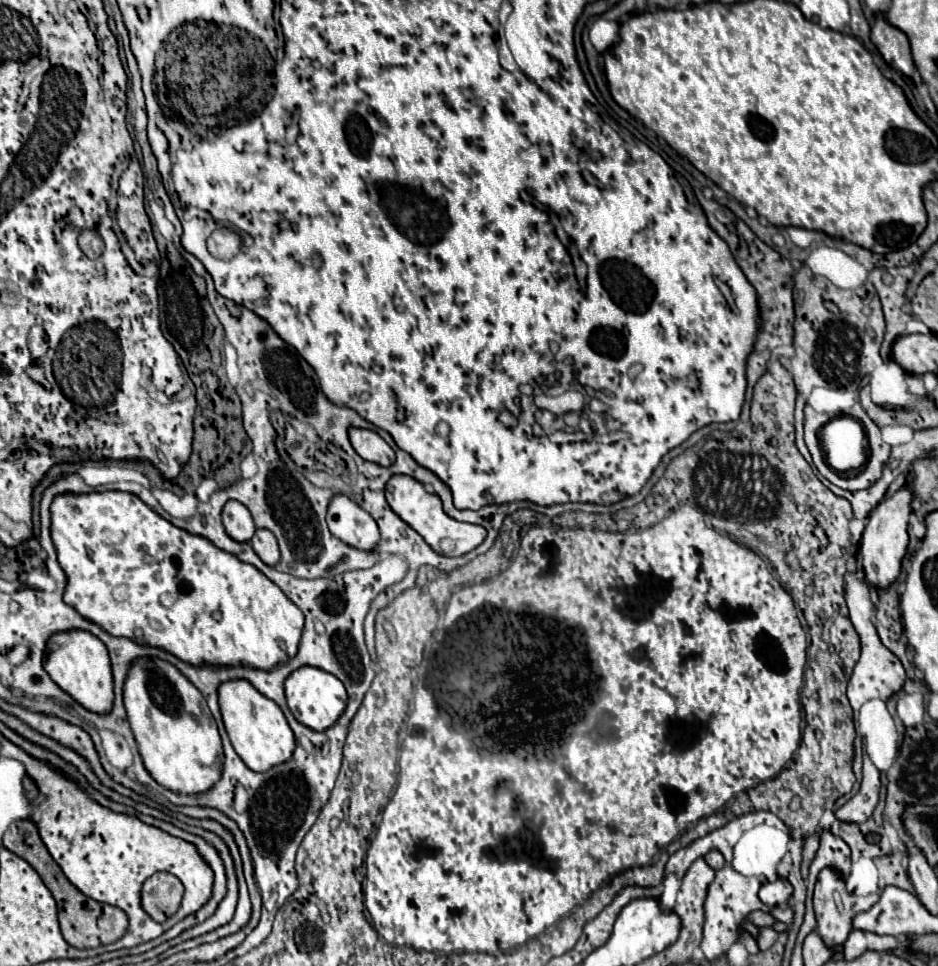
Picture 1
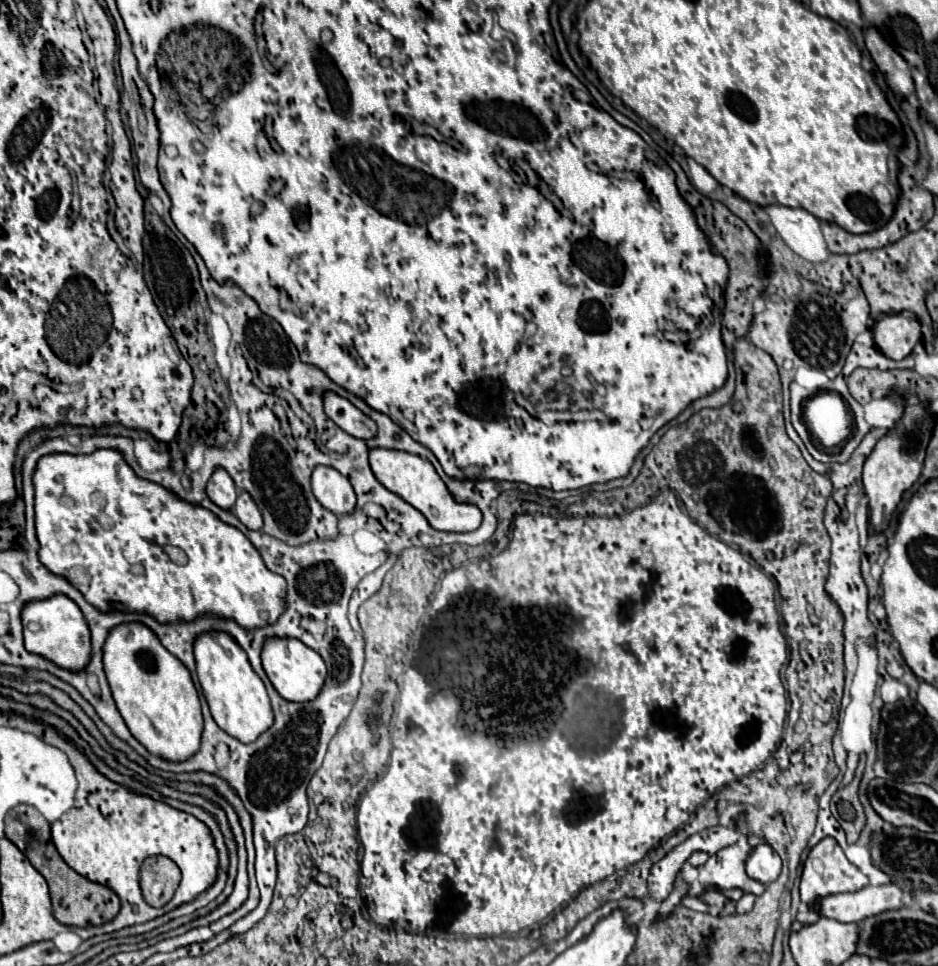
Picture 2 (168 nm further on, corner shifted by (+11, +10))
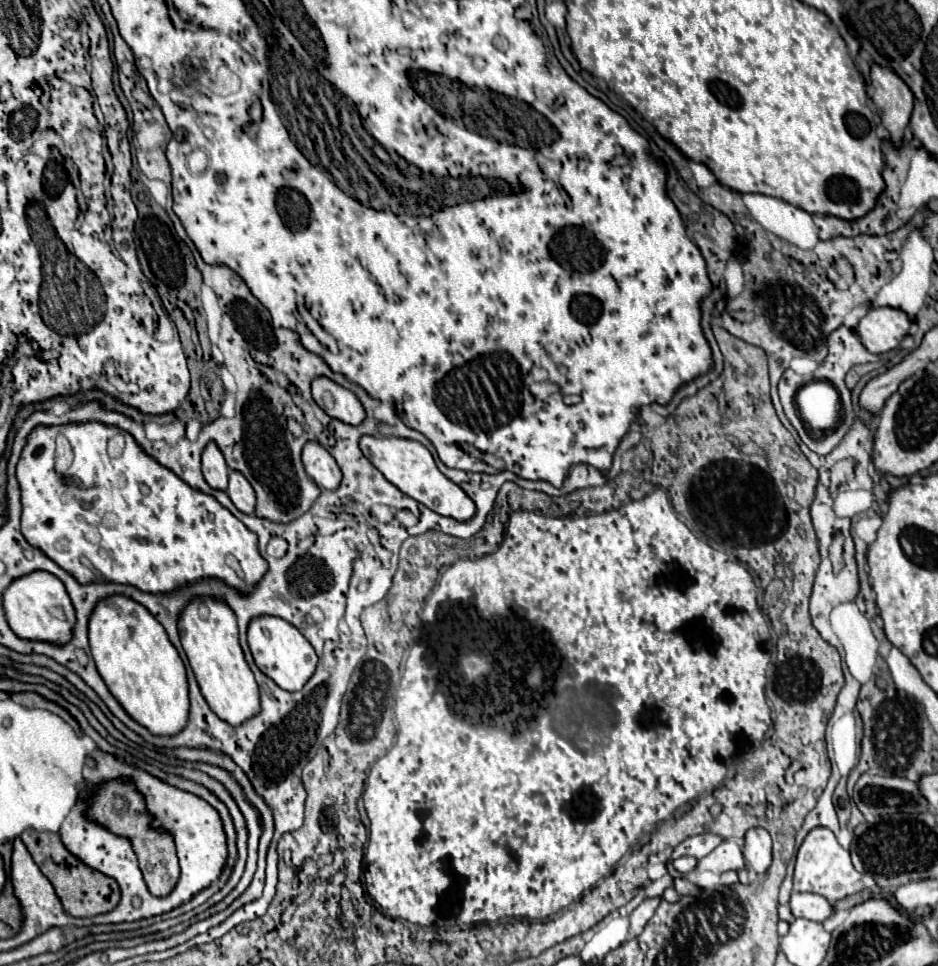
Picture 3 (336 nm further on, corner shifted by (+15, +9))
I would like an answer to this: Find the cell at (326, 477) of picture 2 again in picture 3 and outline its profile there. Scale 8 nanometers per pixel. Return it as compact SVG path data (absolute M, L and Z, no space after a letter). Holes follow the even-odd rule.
M306 441L302 449L302 463L306 473L318 483L320 489L336 489L340 485L340 467L318 441Z

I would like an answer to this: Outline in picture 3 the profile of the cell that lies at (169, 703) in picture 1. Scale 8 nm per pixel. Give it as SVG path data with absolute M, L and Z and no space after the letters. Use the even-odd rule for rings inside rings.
M124 595L100 599L88 619L94 663L126 713L154 735L176 735L188 721L188 681L176 647L144 605Z

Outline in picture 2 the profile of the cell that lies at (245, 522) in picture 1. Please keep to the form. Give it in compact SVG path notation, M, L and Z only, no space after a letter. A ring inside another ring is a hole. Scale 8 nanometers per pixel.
M218 468L210 482L208 482L208 488L206 488L206 494L208 498L222 510L232 510L232 504L236 504L236 496L238 496L238 490L232 482L232 478L222 470Z

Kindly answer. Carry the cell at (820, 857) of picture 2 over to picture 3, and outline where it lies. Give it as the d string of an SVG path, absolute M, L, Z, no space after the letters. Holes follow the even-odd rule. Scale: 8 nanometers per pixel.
M824 827L812 829L802 841L796 855L794 869L794 891L810 891L810 893L860 893L864 889L862 875L854 869L850 861L850 853L836 841L834 833Z

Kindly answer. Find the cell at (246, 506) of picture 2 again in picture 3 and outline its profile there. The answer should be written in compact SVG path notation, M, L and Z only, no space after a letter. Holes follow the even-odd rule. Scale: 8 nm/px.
M230 471L230 481L228 481L228 489L226 489L228 497L234 501L234 505L244 511L244 513L254 513L254 505L256 505L256 495L252 485L248 483L248 479L242 473Z

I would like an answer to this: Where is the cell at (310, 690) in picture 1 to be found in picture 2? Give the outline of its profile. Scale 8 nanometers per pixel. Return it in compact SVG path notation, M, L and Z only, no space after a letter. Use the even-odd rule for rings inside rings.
M268 638L262 650L262 664L276 692L288 702L314 700L320 694L320 688L324 686L326 680L326 664L320 658L320 654L316 654L314 650L310 650L300 640L294 638L284 638L284 640Z

